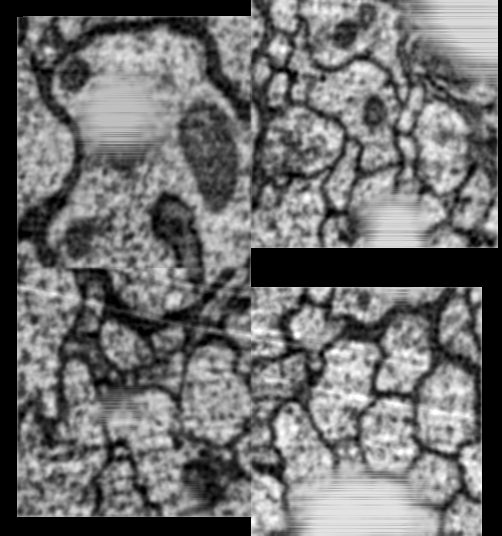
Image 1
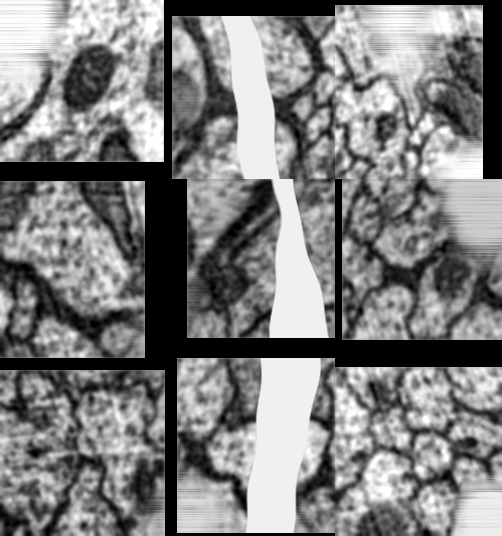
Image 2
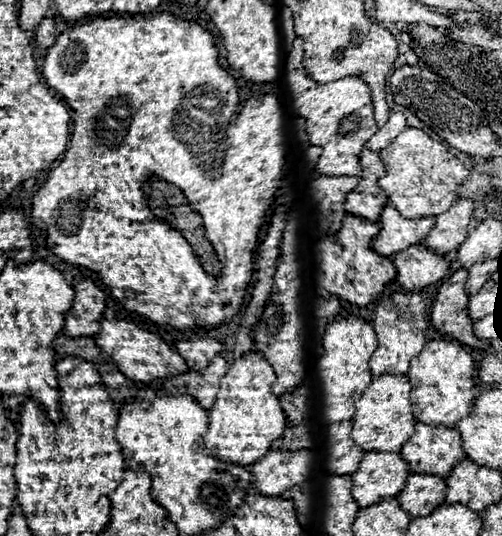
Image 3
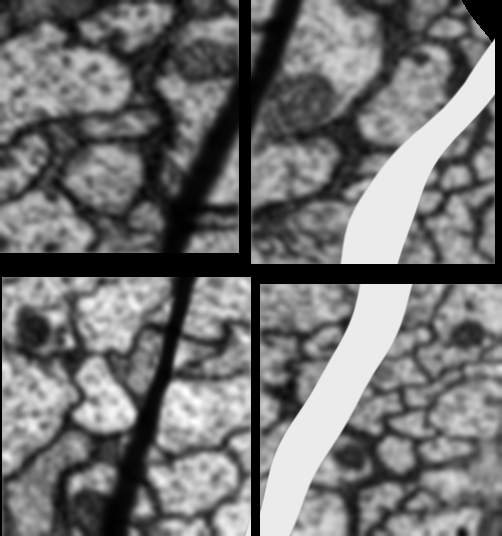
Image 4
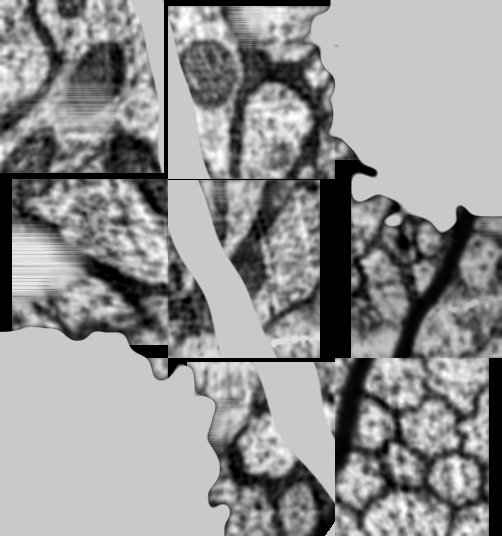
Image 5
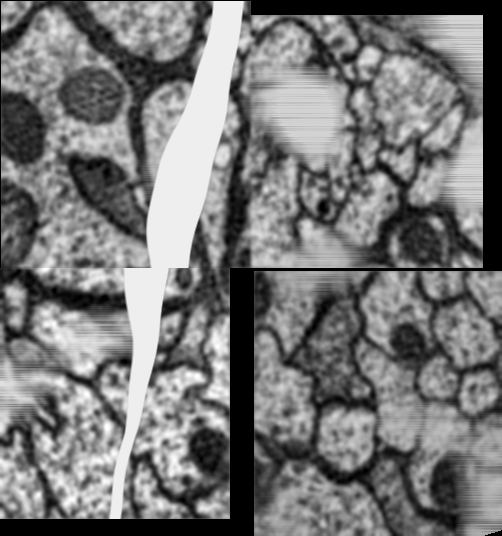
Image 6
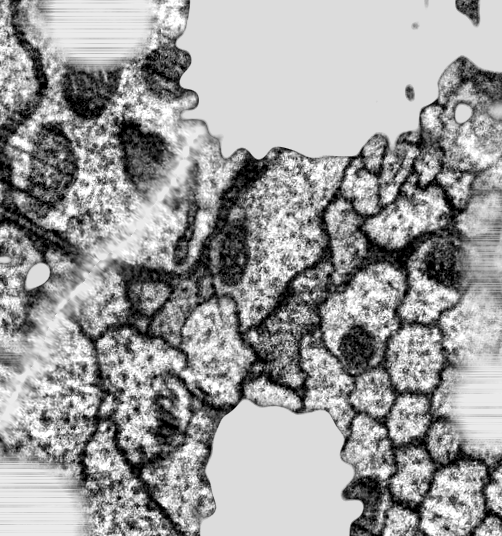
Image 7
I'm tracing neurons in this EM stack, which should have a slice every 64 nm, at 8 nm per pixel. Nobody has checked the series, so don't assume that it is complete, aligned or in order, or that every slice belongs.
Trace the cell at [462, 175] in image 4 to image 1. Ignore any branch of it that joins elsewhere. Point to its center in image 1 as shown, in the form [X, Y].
[279, 50]

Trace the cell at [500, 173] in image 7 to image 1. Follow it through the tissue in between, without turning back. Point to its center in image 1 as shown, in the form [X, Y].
[475, 200]

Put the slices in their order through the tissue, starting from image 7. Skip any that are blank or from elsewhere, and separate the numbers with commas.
7, 6, 5, 2, 4, 3, 1

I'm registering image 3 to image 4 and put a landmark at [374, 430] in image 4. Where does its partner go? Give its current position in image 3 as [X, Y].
[387, 266]

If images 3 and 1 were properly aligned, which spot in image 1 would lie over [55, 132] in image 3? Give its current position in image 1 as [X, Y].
[62, 145]

